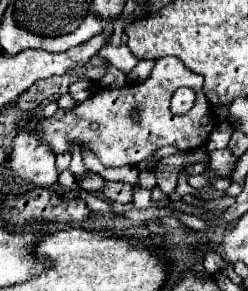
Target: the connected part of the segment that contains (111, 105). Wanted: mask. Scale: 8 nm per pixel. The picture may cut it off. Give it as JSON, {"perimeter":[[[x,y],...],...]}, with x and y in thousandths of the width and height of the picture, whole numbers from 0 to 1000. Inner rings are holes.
{"perimeter":[[[653,196],[629,210],[605,265],[573,285],[524,285],[492,306],[403,306],[379,313],[347,347],[315,354],[306,368],[258,381],[234,375],[218,402],[153,409],[153,402],[89,402],[65,436],[137,450],[169,485],[202,491],[218,526],[282,526],[282,485],[315,505],[355,505],[427,574],[492,574],[492,567],[556,567],[565,553],[597,546],[637,505],[702,498],[726,519],[774,519],[831,491],[847,450],[871,436],[871,402],[855,368],[815,313],[823,271],[766,244],[726,203],[710,196]],[[718,299],[766,299],[790,313],[782,368],[718,402],[685,388],[685,333]],[[532,375],[565,375],[565,423],[540,430],[524,409]],[[371,416],[427,416],[403,423],[387,450],[363,443]]]}

